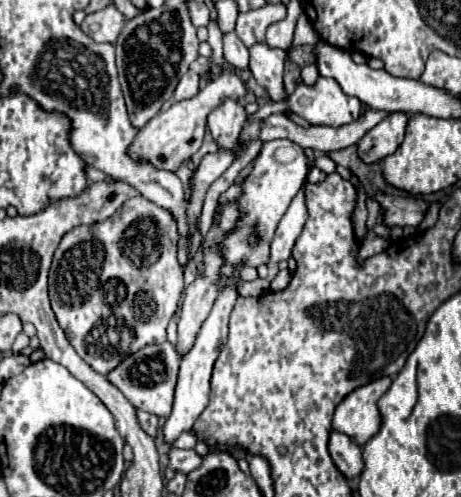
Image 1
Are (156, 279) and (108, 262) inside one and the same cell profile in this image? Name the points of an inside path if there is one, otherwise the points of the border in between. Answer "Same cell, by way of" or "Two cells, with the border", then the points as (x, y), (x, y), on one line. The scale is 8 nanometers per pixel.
Same cell, by way of (148, 273)

